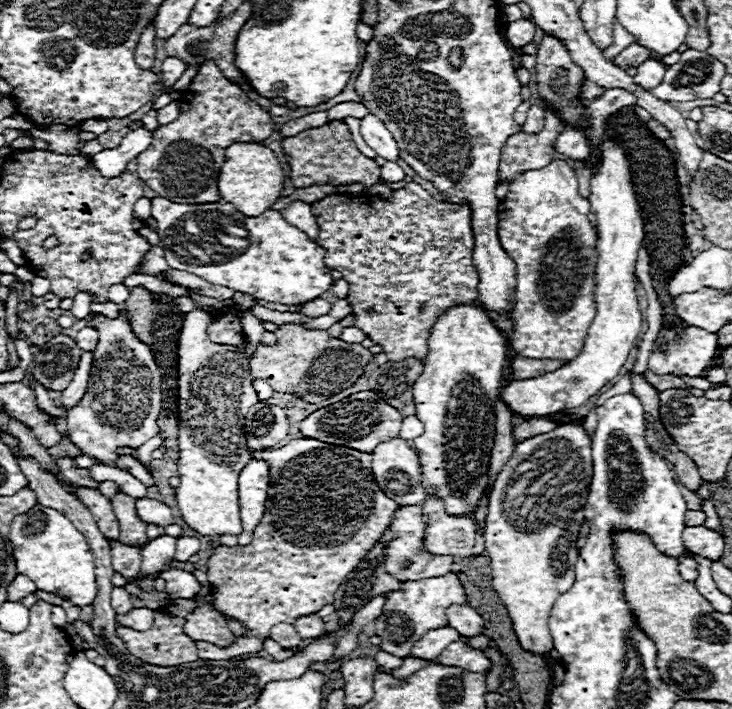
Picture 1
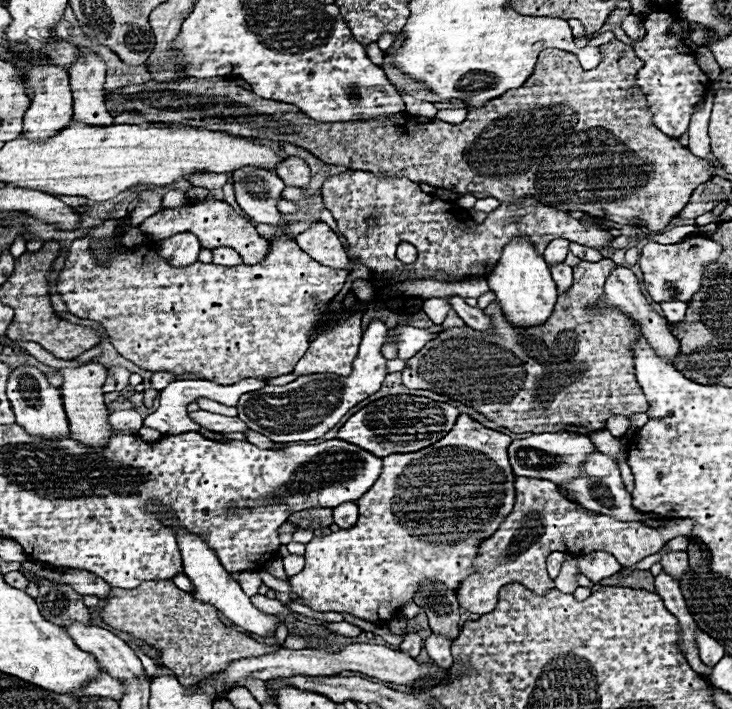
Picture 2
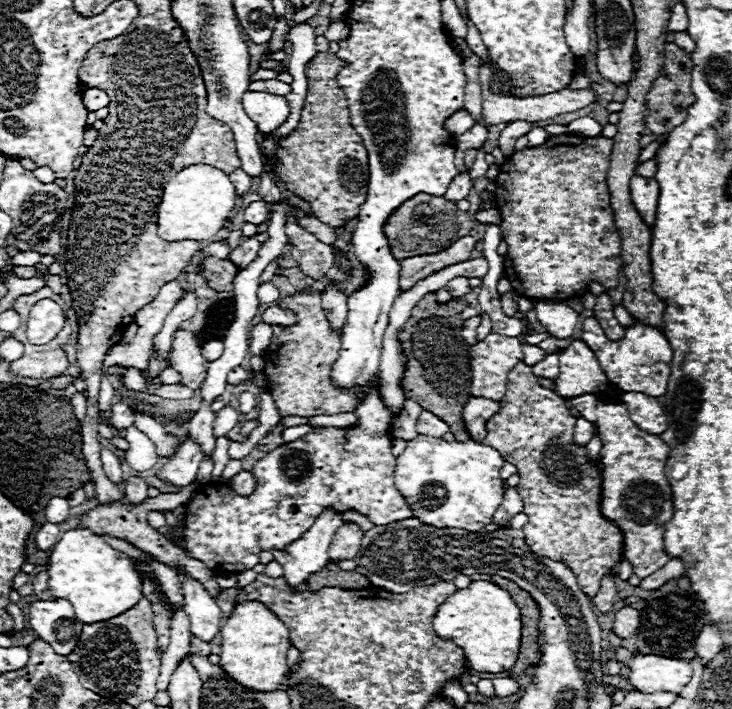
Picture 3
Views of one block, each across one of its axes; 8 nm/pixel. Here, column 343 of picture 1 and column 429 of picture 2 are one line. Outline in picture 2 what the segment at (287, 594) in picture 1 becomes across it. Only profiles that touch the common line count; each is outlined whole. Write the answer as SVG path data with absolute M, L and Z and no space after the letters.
M460 414L454 428L444 436L444 440L438 440L436 444L432 444L432 448L422 448L422 450L410 452L410 454L390 454L390 456L386 456L384 458L384 472L380 474L380 480L376 480L376 484L356 502L358 508L360 508L358 522L348 530L338 530L338 532L332 532L330 536L312 538L306 544L306 554L304 554L306 566L304 566L302 572L298 572L296 576L290 578L292 592L296 596L300 596L304 606L310 606L314 612L344 612L344 614L352 614L352 616L356 616L360 620L380 624L380 626L388 624L400 612L400 608L406 602L414 602L414 594L418 592L420 584L442 582L442 584L446 584L448 590L456 592L458 586L464 582L464 578L468 578L468 576L472 576L476 572L474 570L474 560L478 556L480 544L500 528L500 524L506 520L506 516L514 508L514 496L516 496L514 480L516 480L516 476L514 476L514 472L510 468L510 462L508 462L508 444L510 442L512 442L512 438L508 434L490 430L490 428L482 426L480 422L472 420L468 414Z

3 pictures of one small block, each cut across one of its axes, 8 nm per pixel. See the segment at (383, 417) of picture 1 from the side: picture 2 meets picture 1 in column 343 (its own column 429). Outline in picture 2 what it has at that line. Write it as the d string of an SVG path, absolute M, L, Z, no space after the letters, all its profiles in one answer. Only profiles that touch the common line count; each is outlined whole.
M396 394L374 400L356 414L352 414L348 422L338 430L336 438L356 444L380 458L390 456L392 452L416 452L444 438L452 430L458 414L460 414L458 408L444 402L434 402L420 396Z

